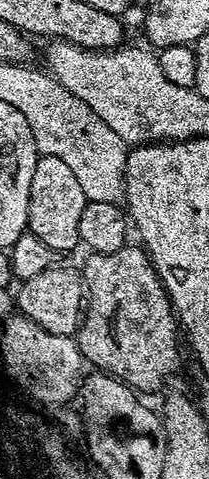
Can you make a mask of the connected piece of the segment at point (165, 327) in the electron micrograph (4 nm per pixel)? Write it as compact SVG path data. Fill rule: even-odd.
M128 245L117 249L117 253L94 253L86 256L87 264L81 267L87 284L87 310L77 332L77 342L84 360L92 368L105 371L123 380L136 392L159 391L170 375L179 371L183 363L183 351L179 348L181 324L167 296L167 287L151 263L151 256L142 246Z

